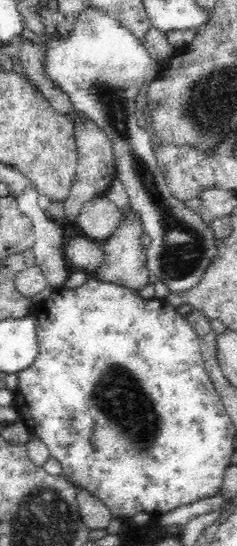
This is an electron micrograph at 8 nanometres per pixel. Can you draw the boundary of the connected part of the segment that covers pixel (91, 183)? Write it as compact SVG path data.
M18 38L22 42L22 68L26 68L28 76L40 86L44 98L48 98L48 102L60 112L60 114L66 114L68 118L76 120L76 142L78 142L78 168L76 168L76 176L74 176L74 184L70 188L70 194L68 198L64 200L64 210L66 210L66 218L70 220L76 220L80 216L80 210L82 206L94 198L94 196L104 196L112 182L116 180L118 172L116 172L116 152L114 152L114 142L108 138L108 134L98 128L94 122L90 122L88 118L84 118L82 114L76 114L74 106L70 104L68 96L64 92L60 92L54 82L44 74L44 66L40 64L40 58L44 54L44 48L42 46L36 46L30 42L30 38Z

